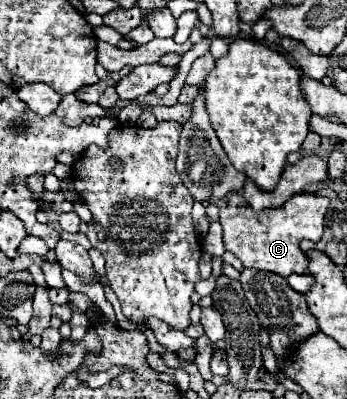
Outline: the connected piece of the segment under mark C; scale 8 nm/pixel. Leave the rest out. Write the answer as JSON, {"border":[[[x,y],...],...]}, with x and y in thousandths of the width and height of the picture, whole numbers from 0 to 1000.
{"border":[[[862,484],[798,524],[764,524],[758,534],[735,534],[700,514],[695,489],[666,489],[654,519],[631,529],[631,559],[643,564],[643,614],[706,669],[781,679],[810,694],[833,694],[844,684],[873,689],[885,679],[890,654],[862,624],[862,609],[873,599],[919,604],[937,569],[942,519],[948,499],[902,484]]]}

